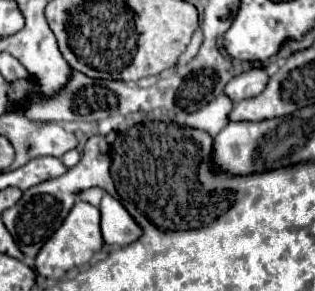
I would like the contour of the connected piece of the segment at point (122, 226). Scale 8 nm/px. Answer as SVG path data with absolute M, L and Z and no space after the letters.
M109 193L103 195L99 211L101 211L101 233L106 244L123 247L141 237L141 227L137 227L137 223L125 211L125 207Z

